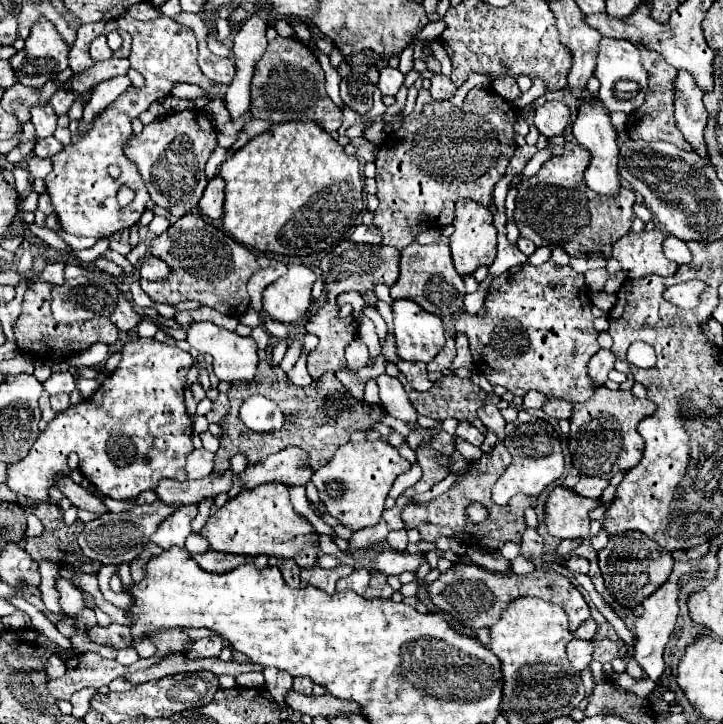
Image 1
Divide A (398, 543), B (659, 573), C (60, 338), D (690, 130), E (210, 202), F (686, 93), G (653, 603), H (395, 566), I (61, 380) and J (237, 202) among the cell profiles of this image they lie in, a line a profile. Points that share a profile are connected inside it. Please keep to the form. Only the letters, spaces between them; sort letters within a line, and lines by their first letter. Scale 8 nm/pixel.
A
B
C
D F
E
G
H
I
J

